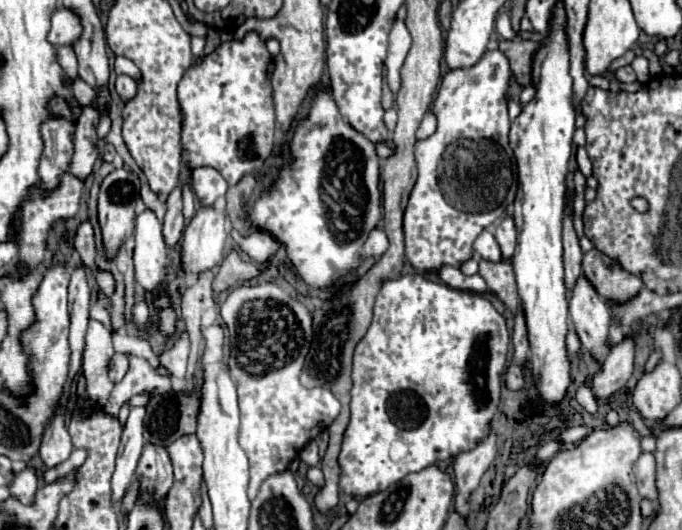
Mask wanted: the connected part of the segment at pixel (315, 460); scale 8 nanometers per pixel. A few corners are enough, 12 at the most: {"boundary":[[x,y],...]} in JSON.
{"boundary":[[317,442],[305,444],[299,458],[309,466],[319,464]]}

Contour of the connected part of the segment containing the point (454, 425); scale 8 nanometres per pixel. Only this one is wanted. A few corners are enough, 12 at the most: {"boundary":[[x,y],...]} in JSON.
{"boundary":[[383,284],[345,494],[473,450],[509,332],[477,292]]}

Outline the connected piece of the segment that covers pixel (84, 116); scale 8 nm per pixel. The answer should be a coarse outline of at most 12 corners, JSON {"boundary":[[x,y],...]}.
{"boundary":[[99,110],[77,120],[71,174],[85,180],[97,160]]}

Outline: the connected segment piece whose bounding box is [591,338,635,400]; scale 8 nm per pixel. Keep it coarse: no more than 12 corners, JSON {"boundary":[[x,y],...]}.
{"boundary":[[633,340],[611,348],[591,390],[607,400],[633,372]]}

